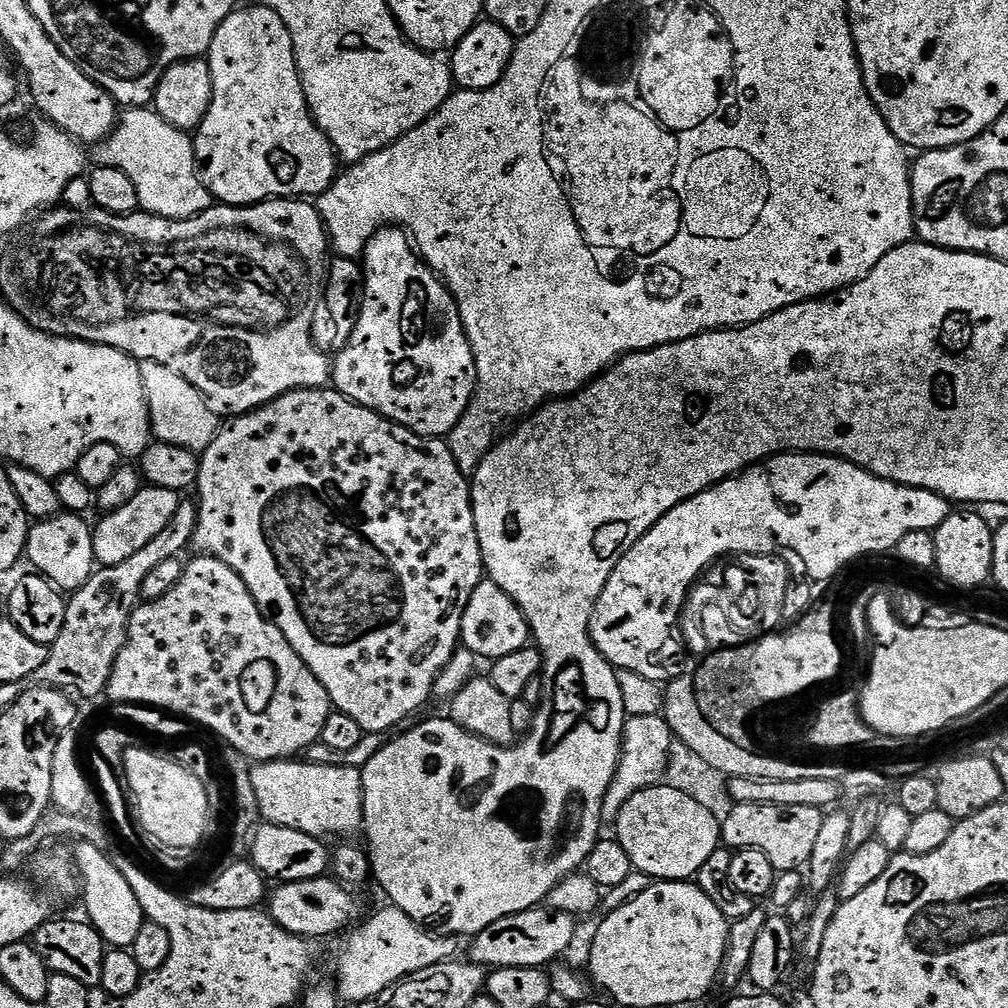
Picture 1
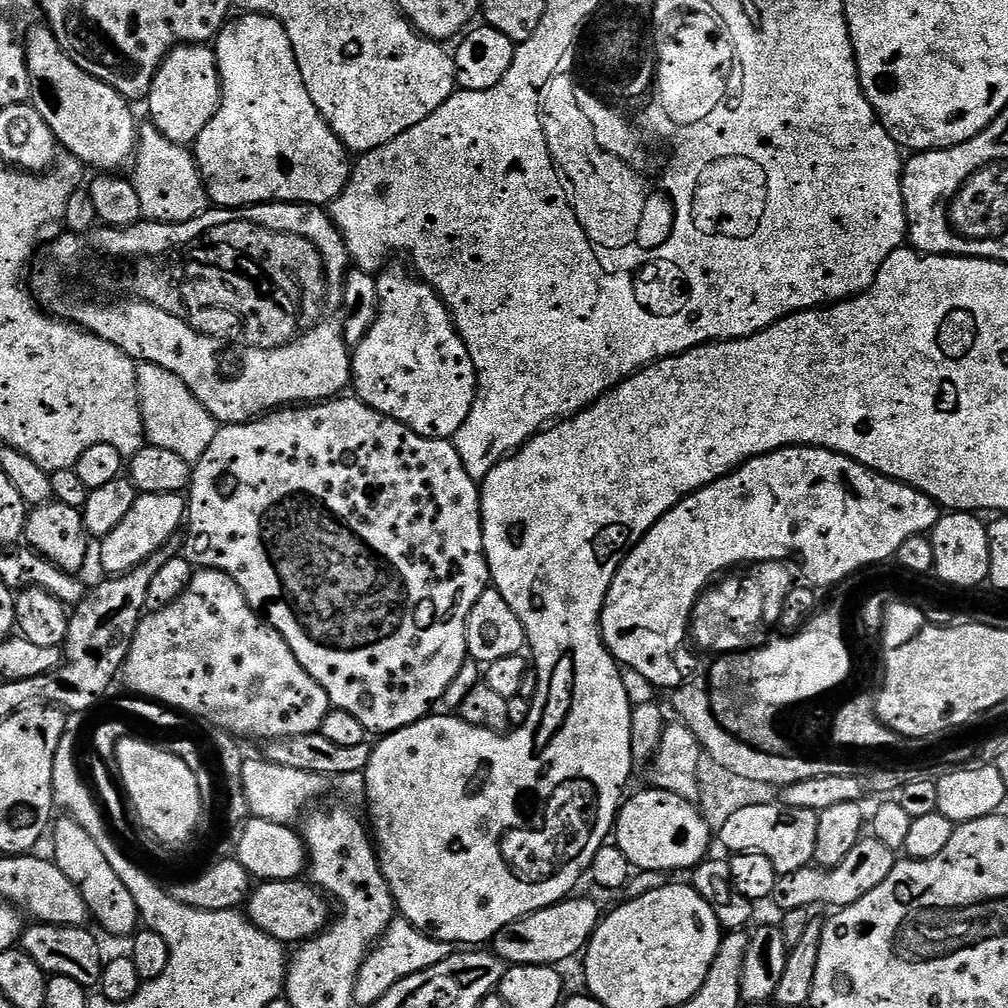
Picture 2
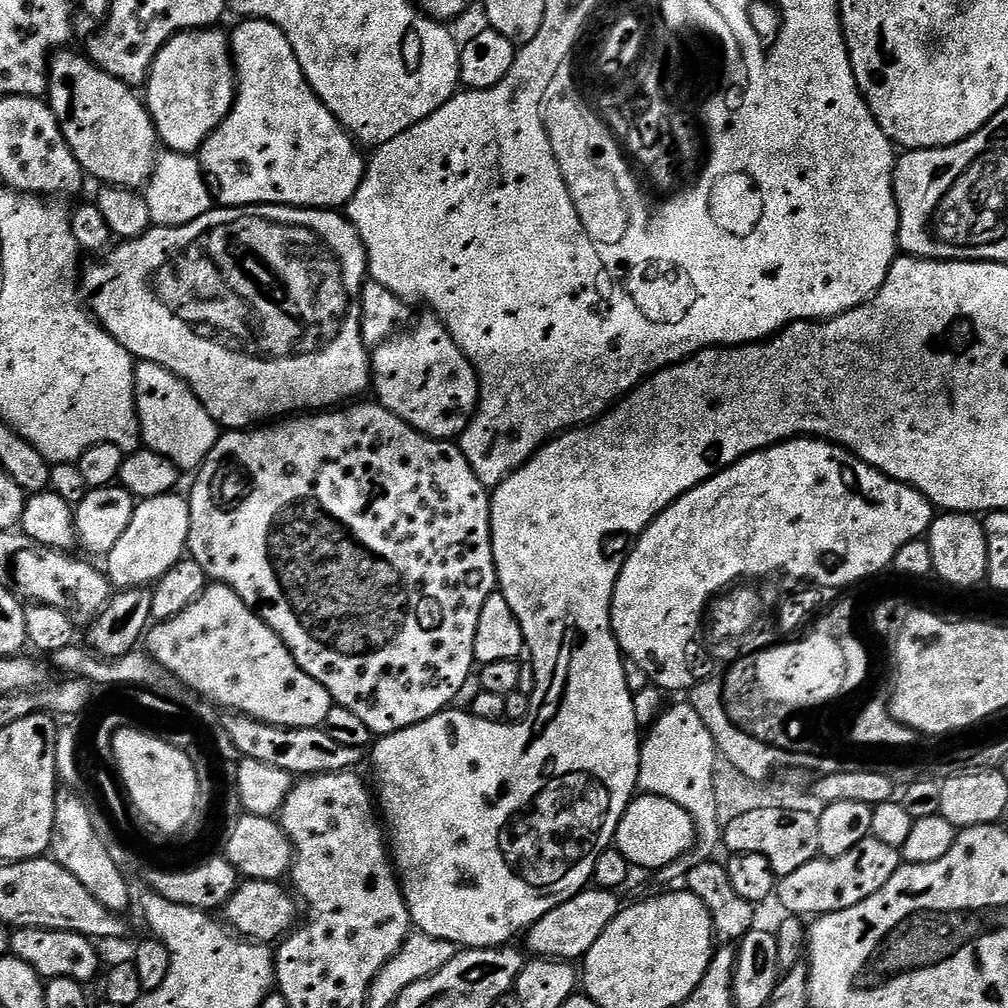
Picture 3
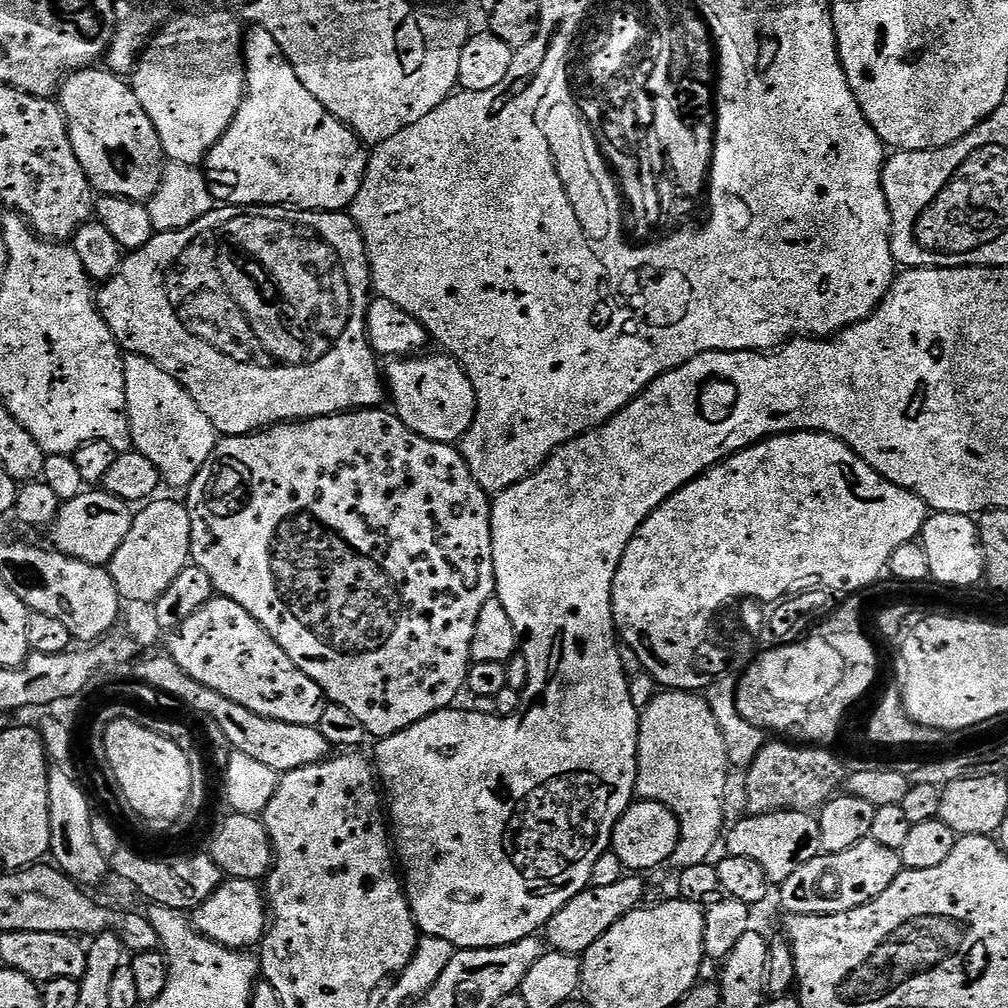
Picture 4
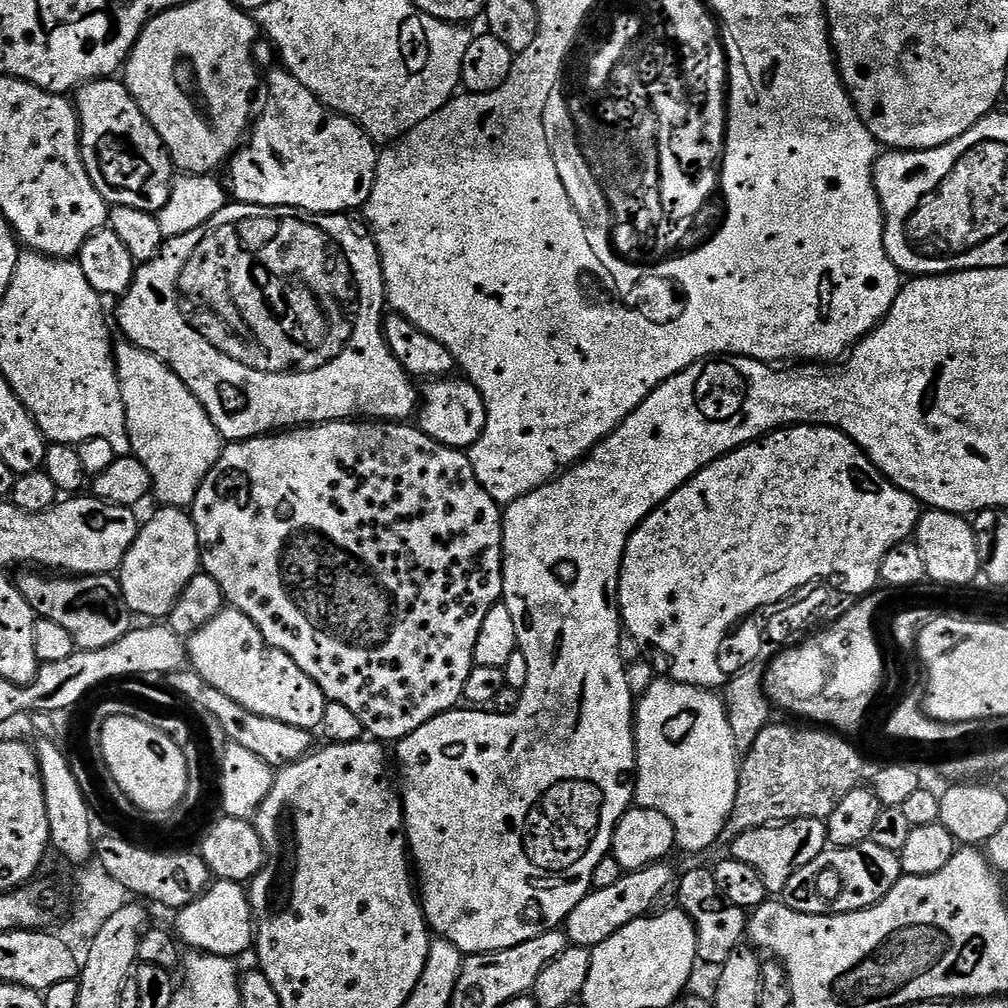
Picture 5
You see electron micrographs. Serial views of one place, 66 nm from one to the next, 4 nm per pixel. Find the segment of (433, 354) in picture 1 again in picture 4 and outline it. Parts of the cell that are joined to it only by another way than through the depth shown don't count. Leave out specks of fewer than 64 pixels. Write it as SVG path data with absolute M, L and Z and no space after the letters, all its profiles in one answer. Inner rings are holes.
M420 354L415 358L396 358L386 368L386 388L390 393L390 400L394 405L394 411L401 422L410 426L414 434L422 438L430 438L434 442L455 445L464 439L465 434L476 418L476 391L468 377L468 371L459 364L454 357L447 354L432 356L433 354Z

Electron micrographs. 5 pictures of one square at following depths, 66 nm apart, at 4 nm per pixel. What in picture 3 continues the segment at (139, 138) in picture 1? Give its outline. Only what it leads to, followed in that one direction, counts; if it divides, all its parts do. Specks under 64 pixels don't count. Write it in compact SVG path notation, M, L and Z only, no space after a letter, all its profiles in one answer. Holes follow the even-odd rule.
M161 151L156 157L152 176L143 189L142 195L146 206L150 206L152 223L158 228L186 226L202 218L202 214L211 212L214 207L214 197L208 191L208 184L204 180L199 159L186 152Z

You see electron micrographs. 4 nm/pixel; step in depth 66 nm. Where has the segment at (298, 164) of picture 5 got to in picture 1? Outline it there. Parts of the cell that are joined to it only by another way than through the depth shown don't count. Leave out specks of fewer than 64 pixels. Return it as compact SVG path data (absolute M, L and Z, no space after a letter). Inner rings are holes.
M237 7L235 12L228 15L226 22L222 22L222 26L218 26L206 59L212 75L212 101L206 118L200 127L195 129L194 143L196 146L196 167L200 174L200 180L211 194L213 201L224 206L247 206L263 204L266 200L277 198L319 198L335 182L338 175L338 167L336 168L338 160L335 148L332 147L323 130L316 125L316 119L313 118L312 111L308 108L306 94L302 90L302 82L294 58L294 42L290 38L290 30L286 30L286 22L282 22L282 18L278 18L278 14L274 14L274 10L269 8Z

